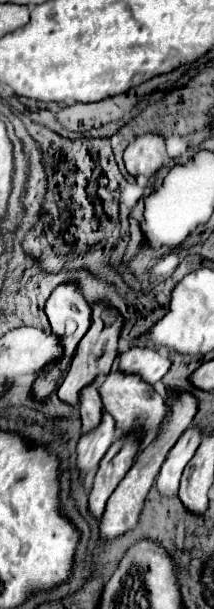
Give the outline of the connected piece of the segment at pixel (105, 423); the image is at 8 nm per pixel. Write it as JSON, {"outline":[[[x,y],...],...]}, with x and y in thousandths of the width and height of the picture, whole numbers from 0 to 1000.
{"outline":[[[481,675],[481,691],[425,711],[379,711],[360,731],[360,767],[388,780],[425,780],[519,727],[537,724],[537,691],[509,678]]]}

